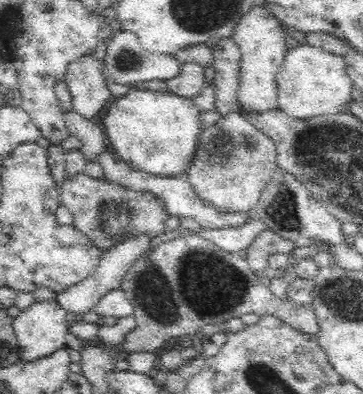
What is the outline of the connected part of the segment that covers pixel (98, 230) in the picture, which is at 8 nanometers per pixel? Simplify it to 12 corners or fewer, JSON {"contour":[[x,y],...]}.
{"contour":[[83,172],[59,189],[100,249],[165,232],[151,197]]}

